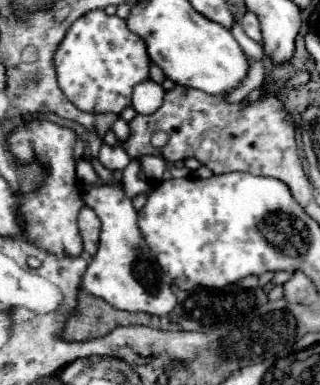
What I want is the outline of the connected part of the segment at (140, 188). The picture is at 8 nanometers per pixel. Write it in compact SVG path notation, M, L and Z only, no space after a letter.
M136 159L130 161L130 165L122 171L122 179L124 179L124 187L130 189L130 197L138 195L138 193L144 193L144 191L150 191L150 185L144 183L140 177L138 177L138 171L140 171L140 163Z

